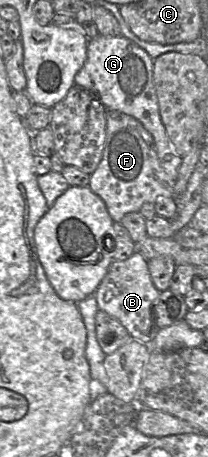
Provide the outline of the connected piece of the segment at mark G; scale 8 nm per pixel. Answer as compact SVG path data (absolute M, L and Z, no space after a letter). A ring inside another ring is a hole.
M98 34L88 40L87 58L75 75L75 84L94 92L106 109L118 110L140 121L153 137L162 168L176 181L183 157L177 154L160 118L153 62L145 50L123 35L111 37Z

